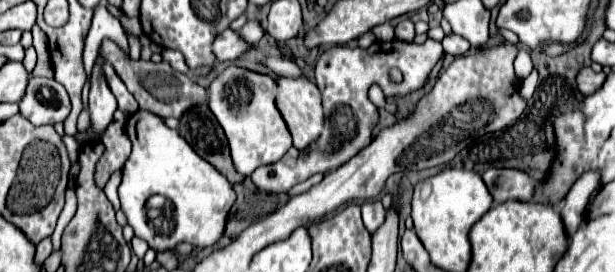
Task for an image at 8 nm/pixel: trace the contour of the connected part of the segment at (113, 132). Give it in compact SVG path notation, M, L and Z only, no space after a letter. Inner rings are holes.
M119 115L121 121L115 121L107 127L107 131L103 133L103 145L105 145L105 153L101 157L101 163L97 167L97 183L105 185L109 175L113 171L121 171L125 165L125 159L131 153L131 141L125 133L125 115Z

